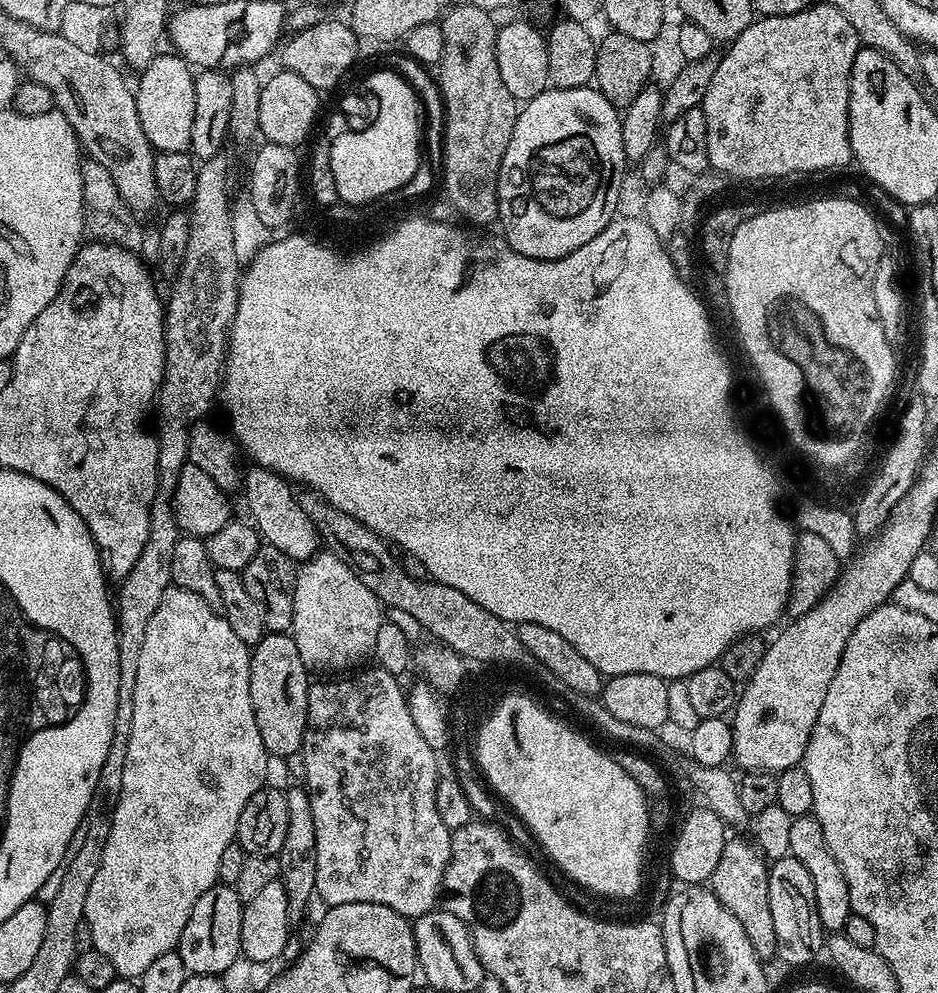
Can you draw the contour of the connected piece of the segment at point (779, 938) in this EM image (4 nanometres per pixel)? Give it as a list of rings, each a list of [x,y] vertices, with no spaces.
[[[791,854],[771,861],[768,869],[768,893],[770,914],[774,917],[774,938],[778,960],[784,964],[808,964],[816,955],[821,955],[826,944],[826,933],[816,909],[814,881],[806,866]]]

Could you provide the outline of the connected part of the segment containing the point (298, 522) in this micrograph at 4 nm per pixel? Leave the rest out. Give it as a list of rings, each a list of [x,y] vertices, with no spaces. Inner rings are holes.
[[[252,466],[249,469],[242,476],[242,493],[248,503],[248,512],[252,515],[251,523],[260,533],[261,541],[282,550],[282,554],[294,562],[303,562],[316,555],[322,544],[321,536],[316,532],[309,515],[299,506],[293,485],[269,468]]]

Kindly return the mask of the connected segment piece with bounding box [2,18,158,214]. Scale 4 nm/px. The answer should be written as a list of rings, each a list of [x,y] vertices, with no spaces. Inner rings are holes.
[[[9,18],[4,22],[2,42],[8,51],[5,52],[7,59],[13,60],[29,81],[37,83],[38,86],[46,86],[46,90],[50,90],[55,111],[61,112],[66,118],[87,159],[101,164],[110,174],[110,178],[114,178],[114,186],[118,186],[118,194],[122,194],[126,206],[130,206],[130,210],[137,214],[150,211],[158,204],[158,186],[154,182],[156,152],[146,134],[142,134],[142,122],[138,122],[138,106],[133,85],[127,84],[123,74],[110,61],[103,60],[100,52],[90,53],[74,46],[58,30],[35,28]]]

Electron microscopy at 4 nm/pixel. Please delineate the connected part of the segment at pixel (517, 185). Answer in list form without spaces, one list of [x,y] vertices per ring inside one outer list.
[[[595,86],[587,88],[554,88],[549,87],[547,92],[538,94],[532,100],[527,101],[519,109],[514,126],[514,134],[510,138],[510,146],[506,146],[506,154],[502,158],[502,166],[498,170],[498,182],[496,183],[496,201],[498,202],[498,225],[503,240],[518,254],[526,254],[526,258],[535,260],[560,260],[568,256],[574,250],[586,246],[617,215],[616,207],[620,204],[620,191],[624,188],[624,151],[622,150],[622,122],[620,121],[621,109],[614,107]]]

